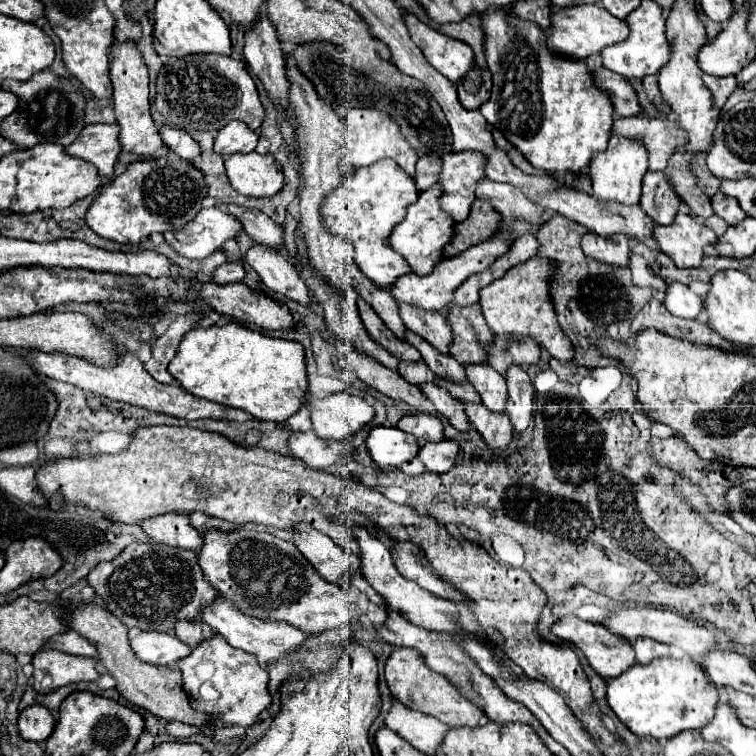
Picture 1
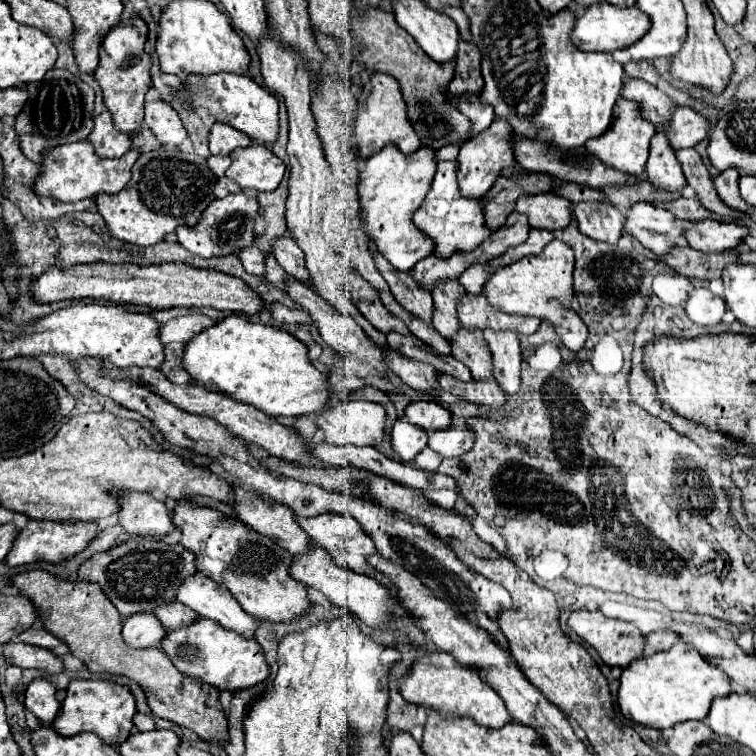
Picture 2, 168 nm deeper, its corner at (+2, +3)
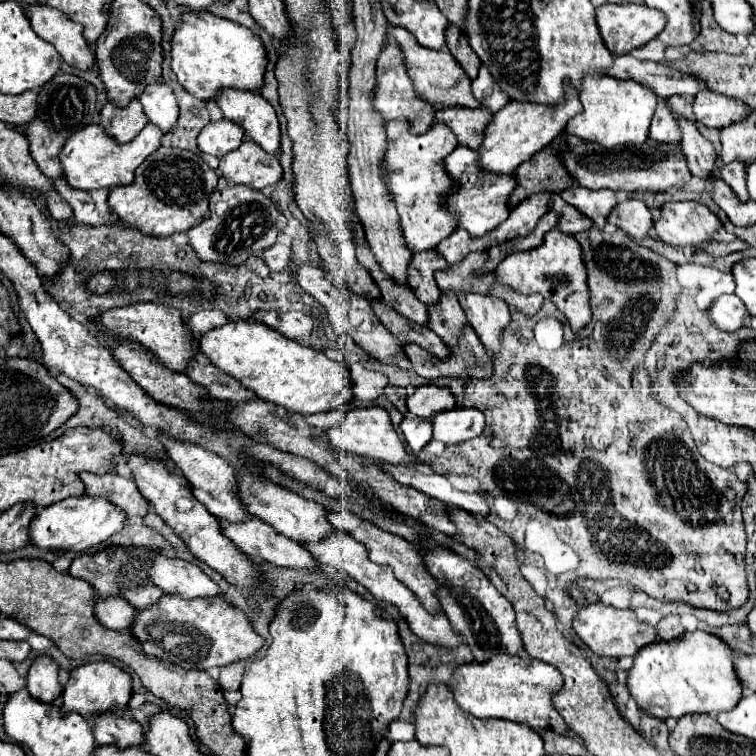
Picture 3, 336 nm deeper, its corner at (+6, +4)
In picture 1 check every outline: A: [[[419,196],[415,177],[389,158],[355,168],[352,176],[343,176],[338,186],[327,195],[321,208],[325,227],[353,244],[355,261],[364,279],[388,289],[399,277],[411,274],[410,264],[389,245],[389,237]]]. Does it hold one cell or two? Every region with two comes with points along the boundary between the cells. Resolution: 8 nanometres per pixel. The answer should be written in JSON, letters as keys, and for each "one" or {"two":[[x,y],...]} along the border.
{"A":"one"}

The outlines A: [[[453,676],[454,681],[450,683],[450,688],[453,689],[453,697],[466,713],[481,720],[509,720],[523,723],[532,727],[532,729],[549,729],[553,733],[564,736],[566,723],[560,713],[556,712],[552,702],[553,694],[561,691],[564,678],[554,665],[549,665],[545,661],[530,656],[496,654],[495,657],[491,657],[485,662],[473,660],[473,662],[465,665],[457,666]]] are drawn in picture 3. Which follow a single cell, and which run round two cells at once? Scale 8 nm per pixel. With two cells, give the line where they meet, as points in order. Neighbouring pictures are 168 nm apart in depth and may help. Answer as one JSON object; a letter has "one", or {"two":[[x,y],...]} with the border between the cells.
{"A":"one"}

